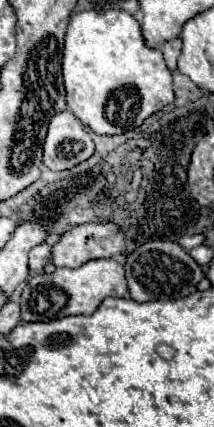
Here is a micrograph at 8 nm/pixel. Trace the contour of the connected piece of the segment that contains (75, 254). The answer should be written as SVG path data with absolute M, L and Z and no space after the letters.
M84 223L62 235L52 247L56 267L80 267L92 259L120 257L126 253L126 235L116 223Z

